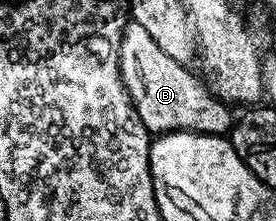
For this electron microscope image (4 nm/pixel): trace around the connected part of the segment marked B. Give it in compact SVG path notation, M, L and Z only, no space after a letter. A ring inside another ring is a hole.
M131 20L122 30L122 46L118 52L118 70L122 72L122 81L126 85L126 92L130 95L130 102L136 107L144 127L152 135L164 133L207 133L213 137L229 134L232 128L231 106L215 97L209 84L201 76L193 77L183 62L172 59L168 51L140 27L140 23Z

